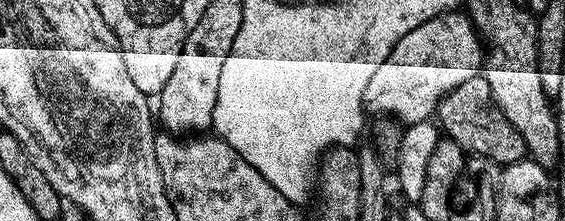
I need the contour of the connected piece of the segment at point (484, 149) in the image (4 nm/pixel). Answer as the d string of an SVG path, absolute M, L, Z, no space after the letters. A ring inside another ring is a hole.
M474 74L450 92L439 105L440 127L466 154L474 152L485 160L494 160L497 166L517 164L526 159L525 139L505 116L505 110L495 102L493 91L484 75Z

